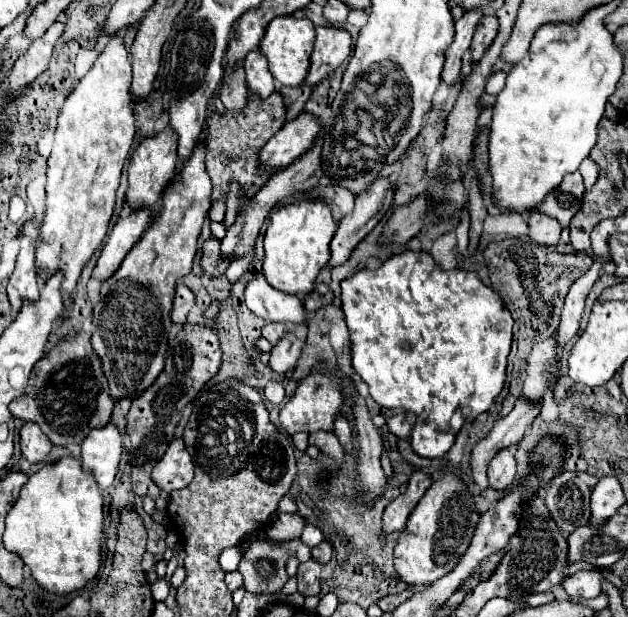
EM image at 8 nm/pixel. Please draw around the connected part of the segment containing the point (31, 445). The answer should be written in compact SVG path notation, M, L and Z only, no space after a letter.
M25 423L19 431L19 445L23 451L23 457L29 459L29 463L37 463L43 461L47 457L47 453L51 451L51 441L47 439L47 435L43 435L43 431L39 429L39 425L35 423Z

